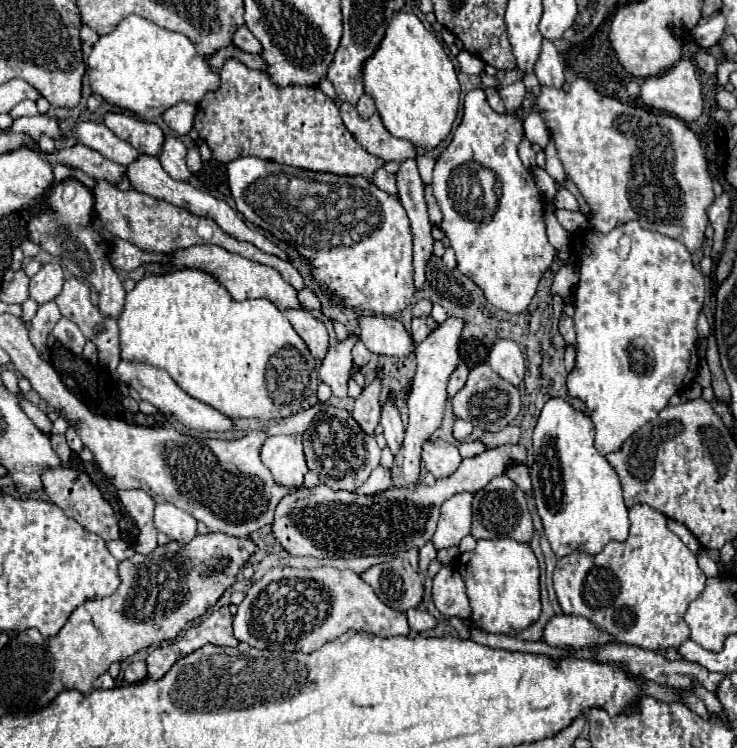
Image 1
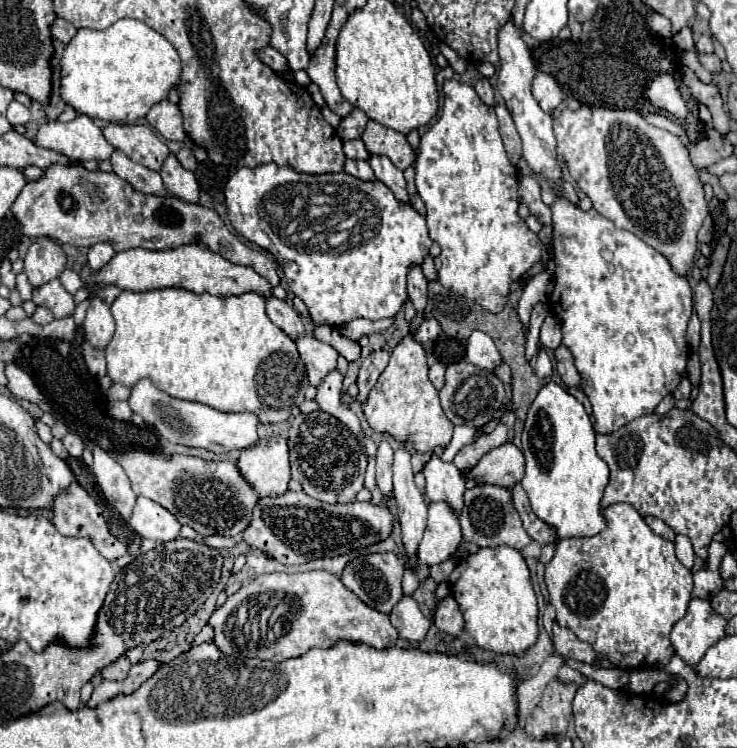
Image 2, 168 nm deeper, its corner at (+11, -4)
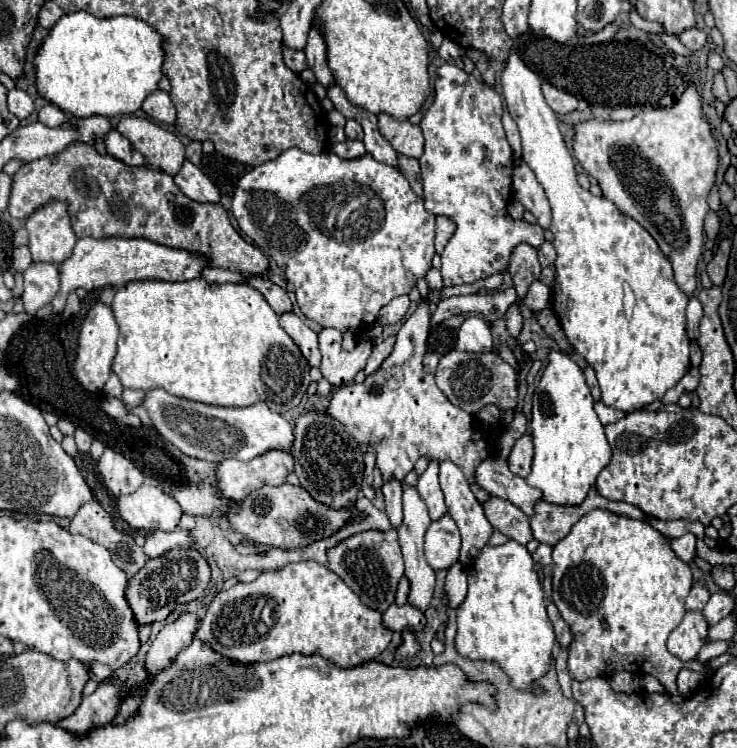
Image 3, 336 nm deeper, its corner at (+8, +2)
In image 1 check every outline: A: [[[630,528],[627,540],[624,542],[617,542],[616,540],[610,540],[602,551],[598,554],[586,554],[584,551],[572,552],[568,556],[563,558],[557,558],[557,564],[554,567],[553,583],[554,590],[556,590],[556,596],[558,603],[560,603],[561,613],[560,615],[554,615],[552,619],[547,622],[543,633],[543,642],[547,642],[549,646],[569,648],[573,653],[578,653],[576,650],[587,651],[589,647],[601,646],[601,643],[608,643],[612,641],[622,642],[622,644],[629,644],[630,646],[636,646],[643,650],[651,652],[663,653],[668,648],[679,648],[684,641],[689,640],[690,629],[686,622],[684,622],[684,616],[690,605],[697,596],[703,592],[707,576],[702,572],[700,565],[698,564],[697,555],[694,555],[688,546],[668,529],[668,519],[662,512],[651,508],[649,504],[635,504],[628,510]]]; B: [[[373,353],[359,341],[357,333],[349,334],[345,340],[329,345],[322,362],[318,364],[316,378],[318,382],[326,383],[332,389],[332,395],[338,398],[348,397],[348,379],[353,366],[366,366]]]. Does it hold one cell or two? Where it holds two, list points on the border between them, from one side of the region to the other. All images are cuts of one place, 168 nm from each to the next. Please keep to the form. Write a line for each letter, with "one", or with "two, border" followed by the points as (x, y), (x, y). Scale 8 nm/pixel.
A: two, border (561, 613), (586, 617), (599, 629), (609, 633), (615, 640)
B: two, border (359, 341), (350, 350), (354, 365)

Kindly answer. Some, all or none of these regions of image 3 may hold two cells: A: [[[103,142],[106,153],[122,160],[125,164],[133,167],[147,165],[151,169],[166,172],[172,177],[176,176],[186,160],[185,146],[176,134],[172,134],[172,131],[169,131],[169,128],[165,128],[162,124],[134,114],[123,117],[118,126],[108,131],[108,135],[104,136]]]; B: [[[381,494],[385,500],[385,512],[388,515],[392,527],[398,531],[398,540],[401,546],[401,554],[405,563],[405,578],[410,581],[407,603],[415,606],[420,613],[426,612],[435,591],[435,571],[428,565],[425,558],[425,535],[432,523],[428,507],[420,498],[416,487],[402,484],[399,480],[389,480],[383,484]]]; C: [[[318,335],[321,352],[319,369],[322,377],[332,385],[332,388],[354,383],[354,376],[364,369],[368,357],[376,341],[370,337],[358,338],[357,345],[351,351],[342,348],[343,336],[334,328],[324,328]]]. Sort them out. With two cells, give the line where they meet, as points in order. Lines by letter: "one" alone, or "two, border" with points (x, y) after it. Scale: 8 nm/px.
A: two, border (115, 128), (143, 157), (145, 164)
B: two, border (402, 484), (402, 521), (396, 528)
C: one

